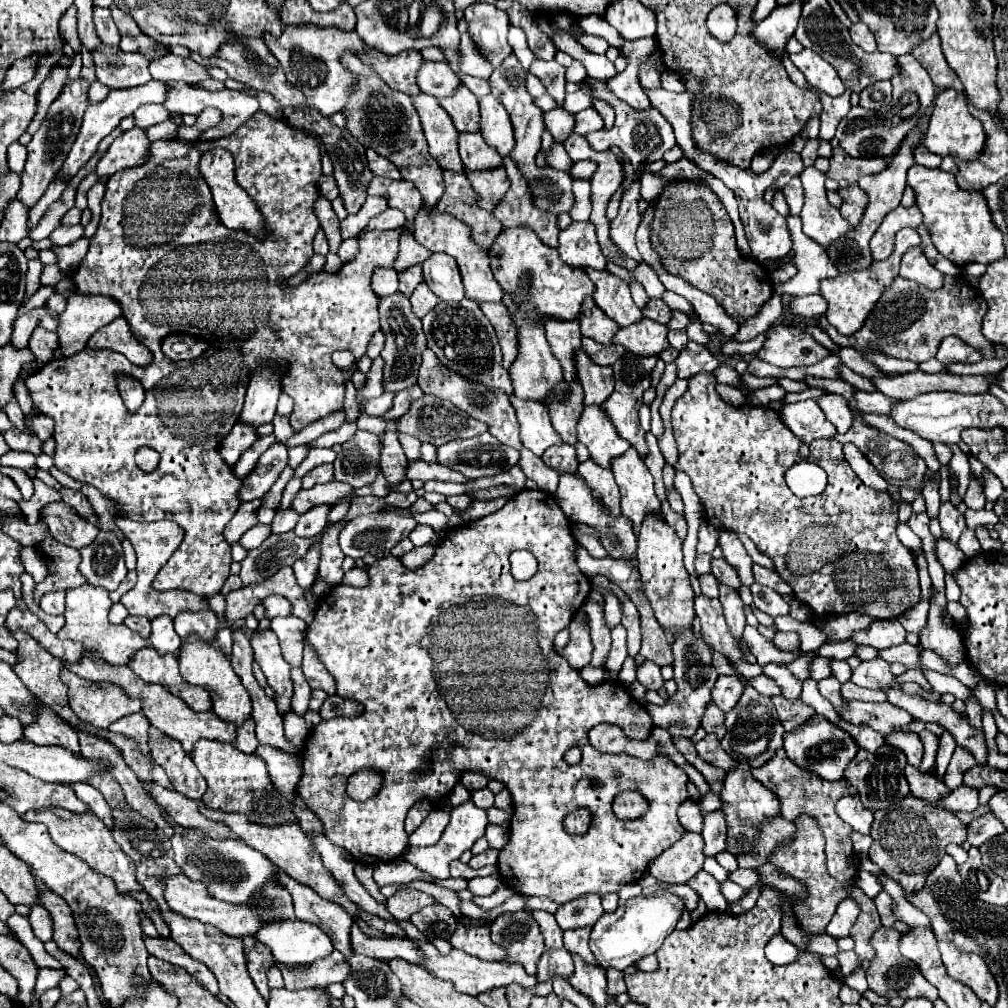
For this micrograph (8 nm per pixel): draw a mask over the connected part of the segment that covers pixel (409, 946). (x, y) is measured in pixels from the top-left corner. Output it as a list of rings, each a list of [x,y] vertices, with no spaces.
[[[353,925],[351,931],[351,943],[353,943],[353,951],[367,955],[367,957],[375,957],[375,959],[407,959],[411,963],[421,963],[427,971],[431,971],[435,977],[439,979],[447,979],[453,981],[457,989],[461,989],[461,993],[469,993],[469,995],[479,995],[483,991],[491,991],[497,987],[507,987],[511,983],[517,983],[525,989],[533,987],[537,981],[533,975],[529,975],[525,971],[525,967],[521,967],[515,961],[481,961],[479,957],[469,957],[467,953],[461,953],[457,949],[453,949],[449,955],[441,955],[437,953],[437,949],[431,943],[421,943],[421,941],[409,941],[409,939],[381,939],[381,937],[369,937],[365,935],[357,925]]]

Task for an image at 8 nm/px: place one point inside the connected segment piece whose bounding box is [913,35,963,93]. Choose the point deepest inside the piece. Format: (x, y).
(929, 54)

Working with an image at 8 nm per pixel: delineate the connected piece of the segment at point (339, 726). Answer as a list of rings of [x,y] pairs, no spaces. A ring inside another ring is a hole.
[[[523,489],[515,495],[509,497],[509,501],[505,503],[503,509],[477,519],[477,521],[465,521],[459,527],[447,529],[441,539],[435,545],[435,553],[433,557],[419,569],[409,571],[399,557],[387,555],[381,561],[375,561],[373,565],[367,565],[365,571],[369,575],[369,583],[365,587],[351,587],[351,585],[337,585],[333,587],[327,595],[317,599],[317,609],[315,609],[315,619],[313,623],[307,627],[305,633],[305,641],[309,645],[313,645],[313,651],[317,651],[317,657],[321,657],[321,663],[325,665],[325,669],[329,669],[329,673],[335,679],[335,687],[337,687],[337,695],[345,697],[345,699],[353,699],[359,701],[365,709],[359,717],[335,717],[329,721],[321,721],[307,737],[305,747],[303,747],[303,755],[301,755],[301,763],[303,763],[303,775],[299,781],[299,795],[303,797],[303,801],[307,803],[309,809],[313,809],[313,813],[323,821],[325,827],[325,835],[329,841],[333,841],[335,845],[343,847],[345,851],[351,853],[351,857],[363,865],[379,865],[385,861],[395,861],[403,855],[403,851],[407,849],[407,835],[403,829],[403,821],[407,811],[413,807],[413,803],[417,801],[431,801],[433,805],[443,805],[449,795],[451,789],[457,785],[457,781],[461,779],[463,771],[475,771],[485,775],[487,779],[495,779],[501,781],[511,797],[513,797],[513,817],[511,817],[511,839],[507,843],[507,847],[499,853],[499,875],[503,879],[503,885],[511,887],[515,893],[519,895],[537,895],[537,897],[549,897],[555,903],[565,903],[571,899],[577,899],[585,893],[611,893],[611,891],[619,891],[621,885],[625,883],[633,883],[637,879],[641,879],[649,867],[649,863],[659,857],[667,847],[671,847],[677,839],[683,837],[685,829],[679,825],[677,821],[677,809],[679,805],[689,797],[687,793],[687,775],[685,771],[681,771],[673,761],[669,761],[667,757],[657,757],[653,761],[643,761],[637,759],[633,755],[627,753],[601,753],[597,751],[591,743],[589,743],[589,729],[599,725],[599,723],[609,723],[609,725],[617,725],[623,729],[623,733],[629,739],[647,739],[653,731],[653,721],[649,717],[649,713],[645,711],[645,707],[641,703],[637,703],[627,689],[617,681],[605,681],[599,687],[591,687],[587,685],[581,677],[579,671],[573,671],[573,667],[553,649],[553,637],[565,629],[569,625],[569,621],[573,619],[573,615],[577,613],[577,609],[585,603],[585,599],[591,593],[591,583],[589,579],[579,571],[577,561],[575,561],[575,551],[577,551],[577,541],[573,537],[571,531],[571,523],[565,517],[565,513],[561,513],[561,507],[557,505],[557,501],[553,501],[553,495],[547,491],[539,491],[539,489]],[[517,549],[527,549],[531,551],[537,561],[539,561],[539,571],[529,579],[529,581],[515,581],[511,571],[509,571],[509,555]],[[579,745],[583,749],[583,759],[577,765],[567,765],[563,761],[563,755],[567,749]],[[363,767],[371,767],[377,769],[383,777],[383,785],[377,791],[375,797],[371,797],[371,801],[355,801],[347,795],[345,787],[347,787],[347,779],[357,773]],[[619,791],[639,791],[647,801],[649,801],[649,811],[633,821],[621,821],[615,817],[611,805],[613,799]],[[587,807],[593,813],[593,823],[589,827],[589,831],[583,835],[583,839],[573,839],[571,835],[567,835],[561,827],[561,821],[565,819],[565,815],[569,815],[575,809]]]

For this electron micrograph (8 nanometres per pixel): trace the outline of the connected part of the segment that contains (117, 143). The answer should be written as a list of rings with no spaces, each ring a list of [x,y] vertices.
[[[129,129],[121,133],[109,147],[109,151],[103,155],[103,159],[97,165],[97,175],[113,175],[121,169],[137,167],[143,165],[149,157],[149,145],[151,141],[147,139],[143,129]]]

